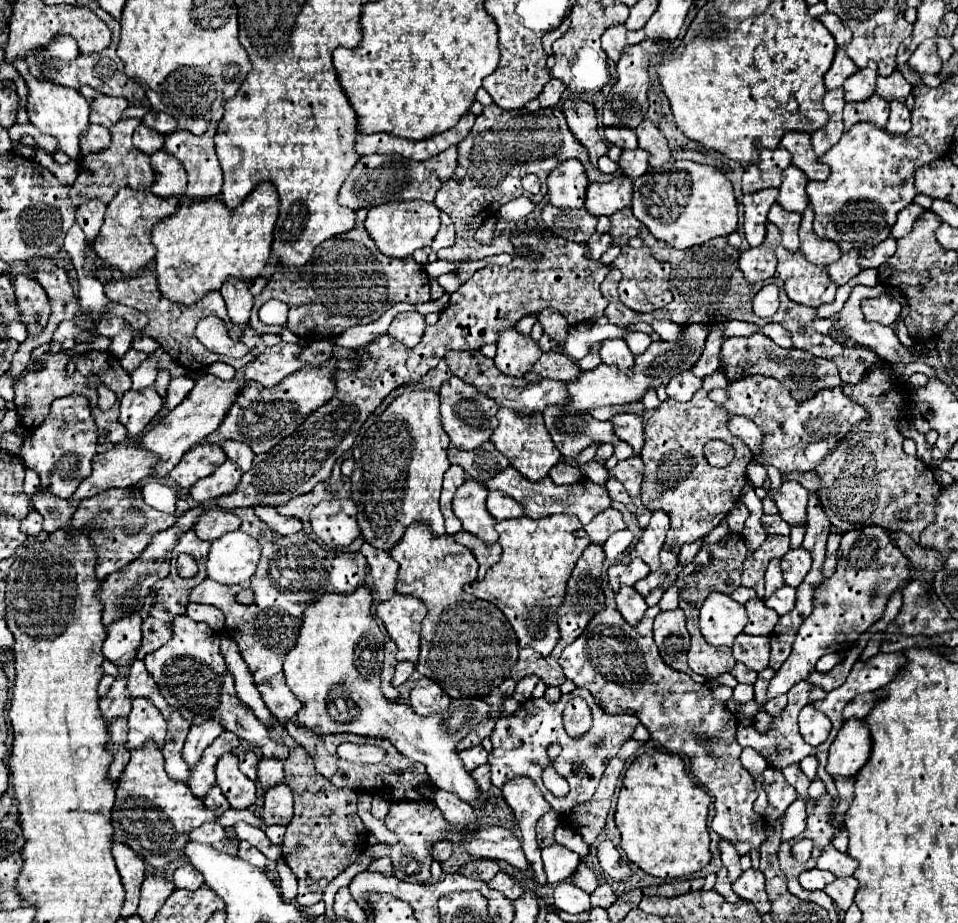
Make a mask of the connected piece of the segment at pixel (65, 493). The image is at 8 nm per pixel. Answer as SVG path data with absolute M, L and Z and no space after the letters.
M72 394L52 402L48 418L30 436L26 436L20 458L24 466L38 472L42 488L58 498L70 498L78 488L80 480L84 480L92 472L90 464L92 456L96 454L96 446L98 432L90 412L90 402L82 394Z

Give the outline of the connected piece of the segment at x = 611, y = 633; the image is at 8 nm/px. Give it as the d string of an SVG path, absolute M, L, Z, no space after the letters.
M658 606L648 608L644 618L636 626L630 626L618 610L604 608L596 612L586 630L562 650L558 662L566 680L574 682L576 688L590 690L606 714L634 714L640 724L648 728L652 740L660 742L666 752L684 752L690 758L692 774L714 796L716 816L712 830L726 838L740 856L748 854L764 842L766 820L752 810L758 794L752 776L740 764L742 746L738 746L734 738L738 718L726 704L712 696L706 684L696 684L688 674L676 672L662 662L652 638L652 622L658 612Z

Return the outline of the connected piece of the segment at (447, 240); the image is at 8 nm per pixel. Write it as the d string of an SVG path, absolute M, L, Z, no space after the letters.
M442 212L442 222L440 222L440 230L436 234L436 238L432 240L432 250L440 250L440 248L450 248L454 246L454 224L450 220L448 214Z

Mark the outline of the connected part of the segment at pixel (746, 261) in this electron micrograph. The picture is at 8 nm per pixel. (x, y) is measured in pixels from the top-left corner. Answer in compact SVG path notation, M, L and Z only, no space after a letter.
M766 224L766 238L758 248L748 248L740 254L740 270L748 282L764 282L774 276L776 256L774 250L780 244L780 230L774 224Z

